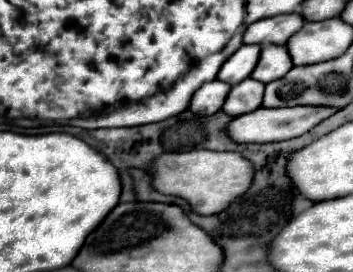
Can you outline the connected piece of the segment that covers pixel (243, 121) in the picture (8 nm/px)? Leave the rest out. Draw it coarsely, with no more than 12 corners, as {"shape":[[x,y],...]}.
{"shape":[[328,107],[266,109],[234,117],[234,143],[294,139],[334,111]]}

